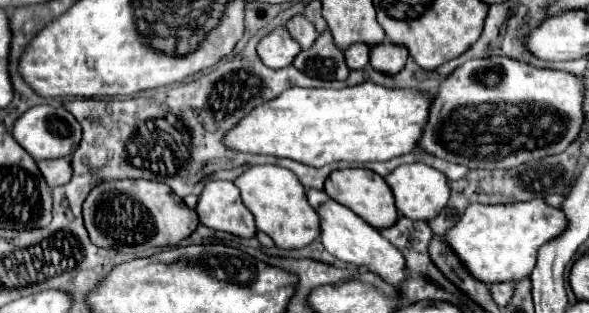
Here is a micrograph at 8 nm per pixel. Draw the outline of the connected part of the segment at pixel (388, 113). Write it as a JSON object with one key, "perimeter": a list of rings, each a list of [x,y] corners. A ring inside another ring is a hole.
{"perimeter":[[[371,81],[343,87],[343,89],[301,89],[293,87],[281,93],[277,99],[255,107],[245,119],[233,127],[223,143],[231,149],[245,153],[263,153],[273,157],[287,157],[311,167],[323,167],[337,161],[349,163],[373,163],[373,161],[389,161],[393,157],[401,157],[411,153],[419,145],[419,137],[423,135],[423,125],[427,123],[427,113],[431,109],[433,97],[419,89],[391,89]]]}

